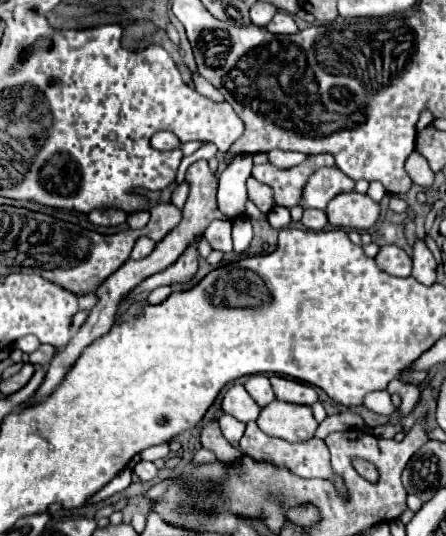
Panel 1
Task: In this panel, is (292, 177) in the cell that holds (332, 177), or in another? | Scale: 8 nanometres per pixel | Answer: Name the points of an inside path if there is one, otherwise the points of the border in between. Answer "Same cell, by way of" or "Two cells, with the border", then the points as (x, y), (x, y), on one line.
Two cells, with the border (298, 205), (309, 176), (312, 176), (313, 172), (316, 172), (319, 168), (336, 165)

